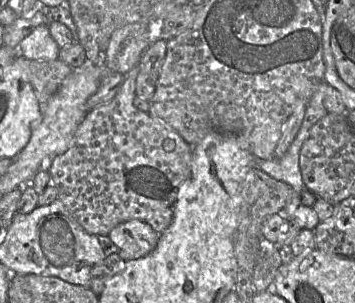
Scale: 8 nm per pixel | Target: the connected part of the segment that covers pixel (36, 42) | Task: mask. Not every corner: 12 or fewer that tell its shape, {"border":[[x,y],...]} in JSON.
{"border":[[43,24],[20,42],[26,59],[58,59],[60,47]]}

